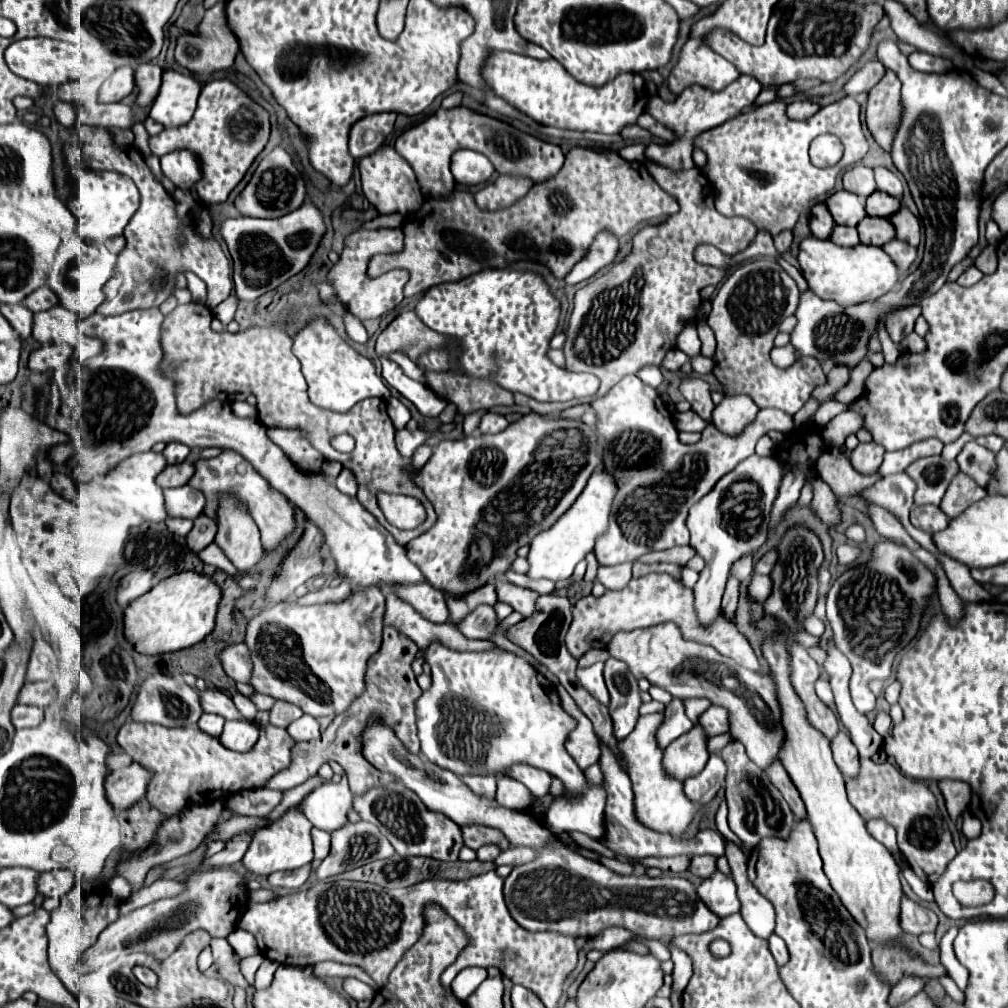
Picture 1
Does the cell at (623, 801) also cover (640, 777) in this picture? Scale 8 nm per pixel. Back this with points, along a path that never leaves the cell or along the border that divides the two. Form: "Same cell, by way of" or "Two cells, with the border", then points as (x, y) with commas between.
Two cells, with the border (619, 757), (627, 776), (631, 779), (632, 789), (634, 790), (635, 818), (643, 826), (655, 832), (681, 837)

